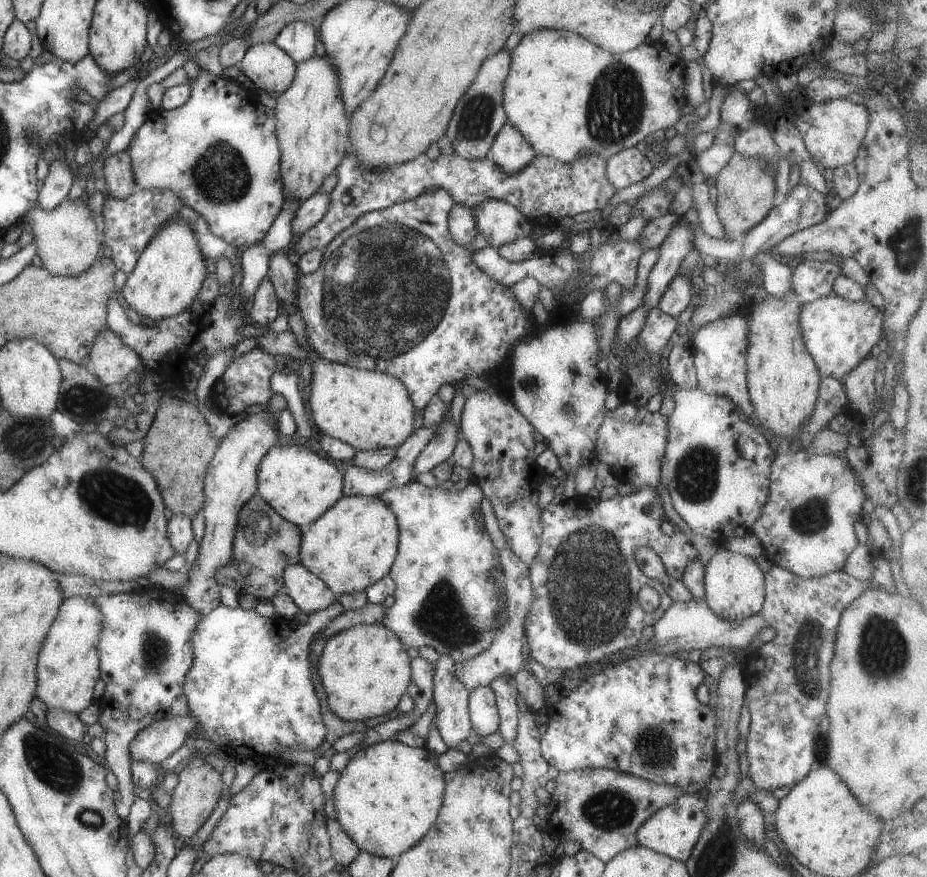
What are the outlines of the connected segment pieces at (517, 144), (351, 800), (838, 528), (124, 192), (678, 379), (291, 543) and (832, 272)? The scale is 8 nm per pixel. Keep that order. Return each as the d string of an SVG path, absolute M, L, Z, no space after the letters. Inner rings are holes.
M506 122L495 135L486 157L506 175L510 175L529 164L535 155L536 152L523 135L512 124Z
M393 738L365 745L338 773L332 793L336 820L360 851L398 857L433 824L444 786L444 774L426 747L410 747Z
M799 449L773 459L769 492L751 526L772 565L803 578L842 570L845 559L858 545L853 524L861 520L859 512L866 499L855 477L847 459L838 453L823 456Z
M113 154L106 158L101 172L109 198L123 200L136 191L135 188L129 187L132 168L127 154Z
M676 345L669 350L667 372L676 388L694 389L697 387L696 370L688 346Z
M253 495L238 512L232 542L232 562L218 568L214 579L220 586L229 586L237 595L251 594L257 600L269 600L283 591L285 567L299 563L298 548L303 529L282 519L259 495Z
M804 256L790 275L797 302L802 305L832 294L833 283L840 270L836 263L812 261L809 256Z

